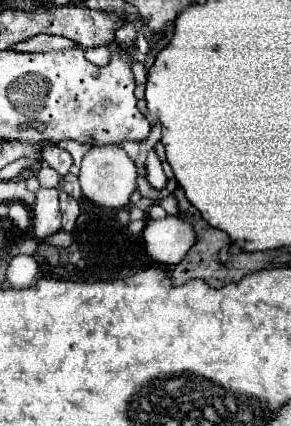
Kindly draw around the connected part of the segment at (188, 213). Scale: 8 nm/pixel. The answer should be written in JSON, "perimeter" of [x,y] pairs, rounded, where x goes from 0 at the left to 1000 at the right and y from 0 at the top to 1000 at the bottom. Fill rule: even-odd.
{"perimeter":[[[622,441],[601,446],[601,460],[615,469],[615,507],[629,507],[636,516],[656,516],[656,526],[670,531],[677,573],[629,606],[622,620],[588,629],[588,662],[595,662],[595,671],[622,671],[663,653],[691,653],[691,657],[718,662],[746,648],[746,634],[759,634],[753,587],[773,582],[780,573],[794,573],[794,563],[773,545],[725,535],[691,512],[677,488],[636,465]]]}

